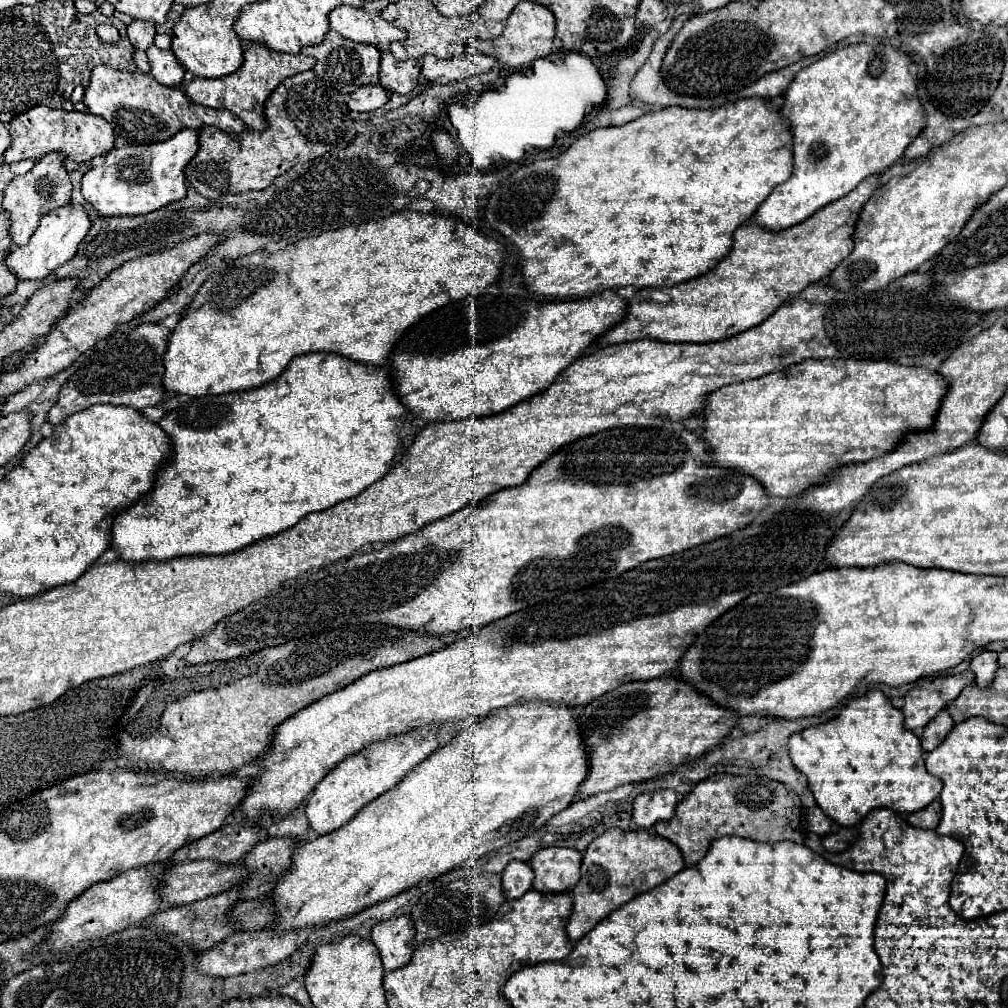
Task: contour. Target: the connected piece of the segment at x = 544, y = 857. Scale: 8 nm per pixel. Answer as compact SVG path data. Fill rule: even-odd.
M547 847L533 855L533 889L541 893L565 893L579 883L583 855L577 849Z

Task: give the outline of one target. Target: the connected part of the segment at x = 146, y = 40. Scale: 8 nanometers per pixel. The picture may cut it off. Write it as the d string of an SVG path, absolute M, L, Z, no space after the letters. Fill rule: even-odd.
M133 21L127 27L127 33L129 33L129 41L133 43L133 47L139 51L145 51L149 45L153 45L155 23L153 21Z

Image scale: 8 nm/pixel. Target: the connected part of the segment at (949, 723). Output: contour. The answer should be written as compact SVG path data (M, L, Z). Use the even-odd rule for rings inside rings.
M941 711L941 715L937 715L937 719L933 719L921 733L921 745L923 745L923 751L933 751L945 737L947 733L953 729L953 719L951 715L945 711Z

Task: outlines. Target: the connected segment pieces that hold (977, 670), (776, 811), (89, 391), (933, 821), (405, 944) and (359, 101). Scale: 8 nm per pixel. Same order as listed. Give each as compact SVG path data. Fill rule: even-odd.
M983 651L971 659L971 671L975 673L975 683L979 687L989 687L989 683L993 683L993 675L997 669L997 653L993 651Z
M713 775L699 781L691 793L687 793L675 807L675 815L655 825L655 833L675 843L685 859L687 867L697 865L705 857L709 845L715 839L735 835L759 843L793 841L803 843L801 833L801 797L789 791L783 783L769 777L737 777L737 775Z
M141 323L129 333L111 335L109 339L95 345L79 359L77 371L63 385L59 393L59 401L49 411L49 423L59 425L73 413L79 413L97 403L133 405L135 409L161 403L165 397L163 355L167 351L171 333L173 331L163 325Z
M935 801L931 803L929 807L925 807L923 811L917 811L917 813L911 813L907 817L907 821L913 825L913 827L921 827L921 829L935 829L941 821L941 803Z
M407 915L391 917L371 929L371 941L377 945L385 971L393 971L409 963L413 953L415 927Z
M365 85L349 95L347 105L351 111L375 111L381 109L389 101L389 97L391 93L381 85Z

